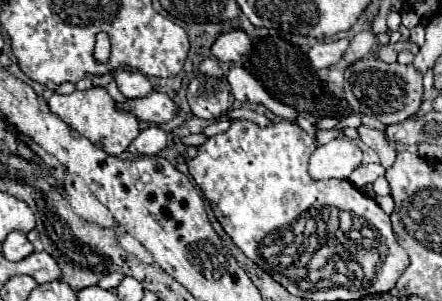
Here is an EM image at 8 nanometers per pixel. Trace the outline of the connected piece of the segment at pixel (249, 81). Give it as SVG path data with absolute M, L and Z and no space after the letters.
M231 67L229 75L227 75L227 81L231 85L231 93L237 101L251 101L251 103L261 103L265 105L273 115L281 117L281 119L287 119L287 121L295 121L299 113L295 113L295 109L291 109L289 105L283 105L279 101L275 101L259 83L257 79L247 73L245 69L241 67Z

